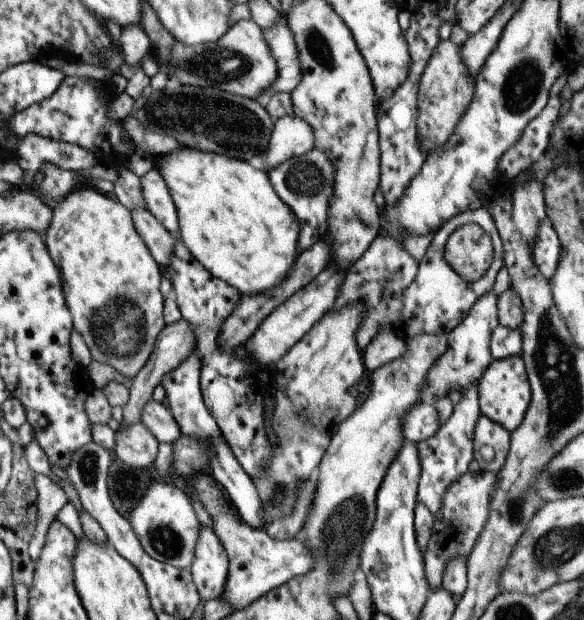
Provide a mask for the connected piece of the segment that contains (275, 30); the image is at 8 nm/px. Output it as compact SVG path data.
M284 20L271 27L261 29L277 71L274 80L261 92L264 96L289 93L294 90L301 77L294 37Z

